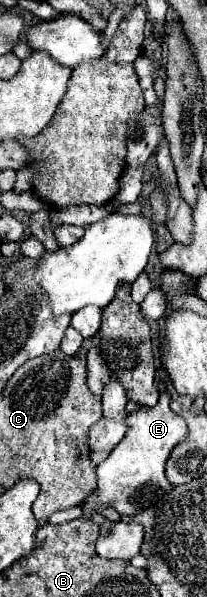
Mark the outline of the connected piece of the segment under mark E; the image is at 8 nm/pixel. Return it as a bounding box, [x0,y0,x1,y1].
[85,391,189,515]

